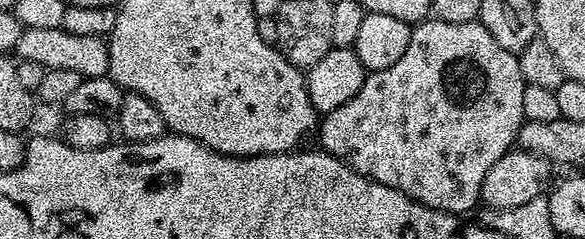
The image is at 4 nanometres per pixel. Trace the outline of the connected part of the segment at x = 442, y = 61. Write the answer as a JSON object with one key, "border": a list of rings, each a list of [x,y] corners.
{"border":[[[427,19],[419,21],[410,31],[410,42],[408,51],[392,63],[392,67],[384,67],[384,71],[375,73],[367,72],[364,83],[344,107],[336,107],[336,111],[325,114],[317,126],[318,141],[325,152],[330,153],[336,159],[340,159],[348,167],[352,167],[360,175],[369,177],[376,183],[384,183],[388,187],[398,189],[404,195],[408,195],[412,200],[418,201],[422,205],[427,205],[433,209],[439,209],[445,213],[455,215],[466,215],[466,212],[477,210],[482,199],[482,188],[484,187],[484,175],[492,171],[492,163],[500,159],[506,153],[515,148],[518,140],[518,132],[522,122],[526,120],[524,115],[524,87],[526,80],[520,75],[520,63],[517,56],[510,53],[478,21],[472,23],[444,23],[437,19]]]}

